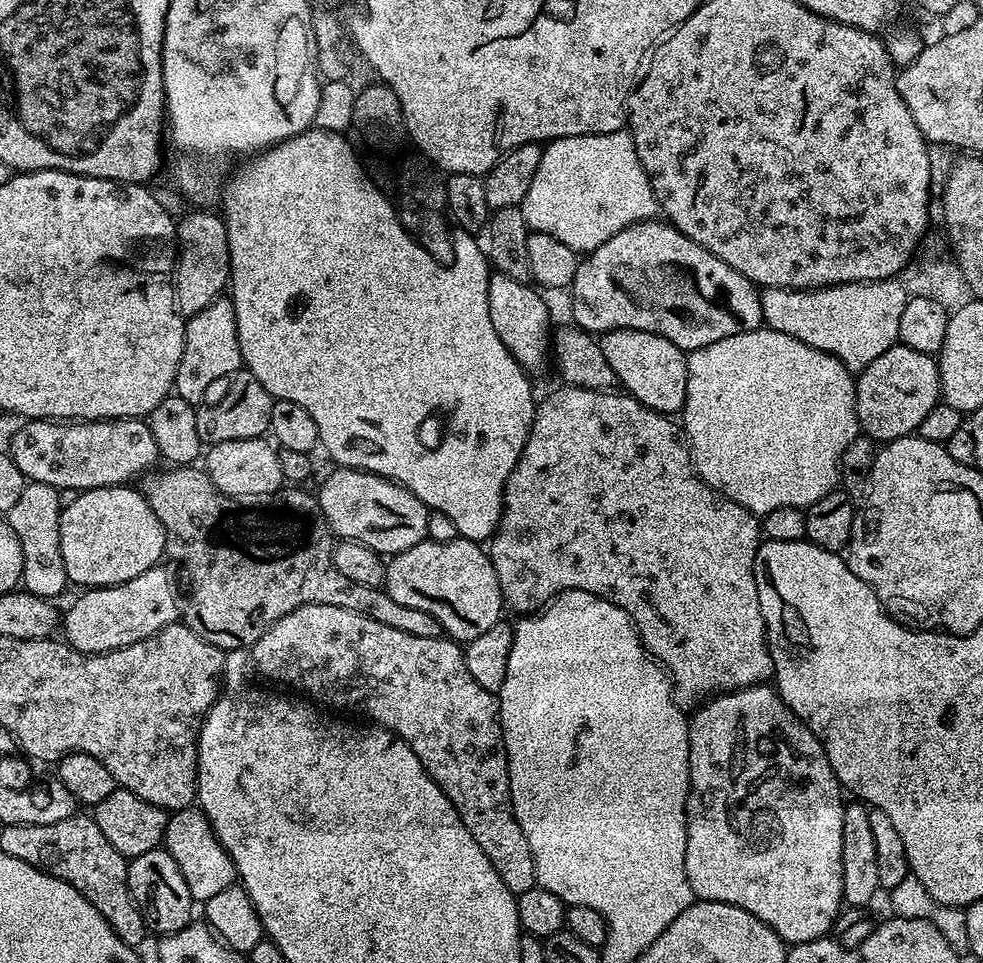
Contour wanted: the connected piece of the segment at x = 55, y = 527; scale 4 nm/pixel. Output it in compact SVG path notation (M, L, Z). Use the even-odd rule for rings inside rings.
M25 483L22 494L18 494L18 502L7 514L7 522L14 526L14 534L22 542L22 588L36 596L55 598L70 581L66 574L66 566L62 562L62 546L60 545L60 513L62 511L61 489L45 484Z

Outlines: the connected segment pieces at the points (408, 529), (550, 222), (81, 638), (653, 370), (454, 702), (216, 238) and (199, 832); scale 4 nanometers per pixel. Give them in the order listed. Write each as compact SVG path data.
M336 466L333 469L333 472L321 482L318 499L328 527L340 540L362 542L366 546L370 546L370 550L374 550L377 554L391 558L397 552L410 550L410 546L418 546L418 542L422 542L427 537L430 510L413 492L384 476L379 476L373 472L363 472L360 468Z
M621 130L610 134L567 136L545 143L543 150L534 182L530 182L530 191L520 203L522 218L526 218L531 231L550 234L550 238L558 238L558 242L570 246L570 250L587 254L602 246L602 242L614 238L618 230L639 224L641 220L651 220L657 215L656 195L636 153L631 132Z
M157 566L130 578L130 582L111 584L109 588L89 588L62 616L63 639L79 652L113 652L139 640L158 634L166 626L177 623L176 592L164 566Z
M629 328L603 333L599 342L606 362L610 362L610 370L614 370L619 387L627 395L655 412L683 413L688 377L688 357L684 349L658 334Z
M303 604L298 610L290 610L290 614L278 618L278 622L271 624L266 634L252 644L250 664L266 679L297 688L292 690L325 709L349 708L352 712L361 712L372 719L369 721L373 725L402 738L402 742L418 754L418 762L422 762L431 780L456 807L458 818L462 818L466 830L470 830L470 838L482 846L482 854L490 858L494 870L498 870L498 878L506 882L513 896L521 896L526 890L537 887L530 842L526 842L526 834L522 834L522 826L518 826L512 809L500 705L493 693L474 682L470 670L466 670L463 647L457 641L440 636L418 638L418 634L382 626L382 622L374 622L374 618L366 618L366 614L342 606Z
M192 210L189 216L179 217L175 243L178 255L174 260L176 309L187 318L204 310L210 302L225 295L230 284L232 267L228 249L228 231L223 219L212 210Z
M199 807L180 808L169 815L162 847L165 852L170 854L170 858L174 858L174 862L178 862L178 870L182 870L182 878L186 878L186 886L190 890L193 901L203 902L214 898L214 894L218 894L221 890L226 890L232 884L237 883L238 877L234 862L230 858L230 854L226 854L222 842L218 842L206 814L201 812Z

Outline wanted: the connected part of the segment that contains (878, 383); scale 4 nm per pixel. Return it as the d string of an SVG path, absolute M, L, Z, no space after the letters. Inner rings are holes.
M899 342L886 350L886 354L878 354L874 362L860 371L855 381L856 417L860 431L875 442L913 435L919 429L922 418L926 418L926 414L930 414L930 410L934 410L934 406L942 400L937 357L910 350L910 346Z

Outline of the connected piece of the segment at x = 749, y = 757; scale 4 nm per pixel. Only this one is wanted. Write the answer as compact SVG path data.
M767 683L751 684L734 692L721 692L699 705L691 713L688 726L688 837L686 838L686 878L692 887L696 900L726 902L754 914L770 930L782 938L785 945L791 946L802 942L814 942L825 939L844 904L842 890L842 818L844 817L845 797L842 798L840 780L826 758L824 744L810 729L802 723L786 706L775 687Z

